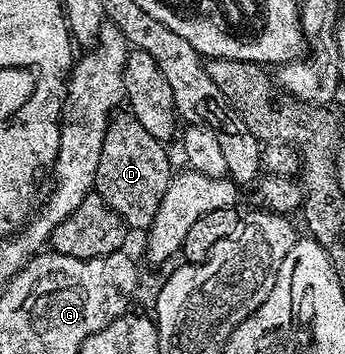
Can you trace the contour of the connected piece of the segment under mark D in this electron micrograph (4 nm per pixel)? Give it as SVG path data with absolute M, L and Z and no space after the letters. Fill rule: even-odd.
M117 112L112 122L106 127L94 189L100 194L101 199L124 220L129 230L147 231L154 223L154 215L158 215L158 207L162 207L162 195L166 195L166 187L172 182L174 176L172 161L164 149L167 149L165 142L154 139L154 135L145 131L142 123L138 123L138 119L134 119L131 112Z

